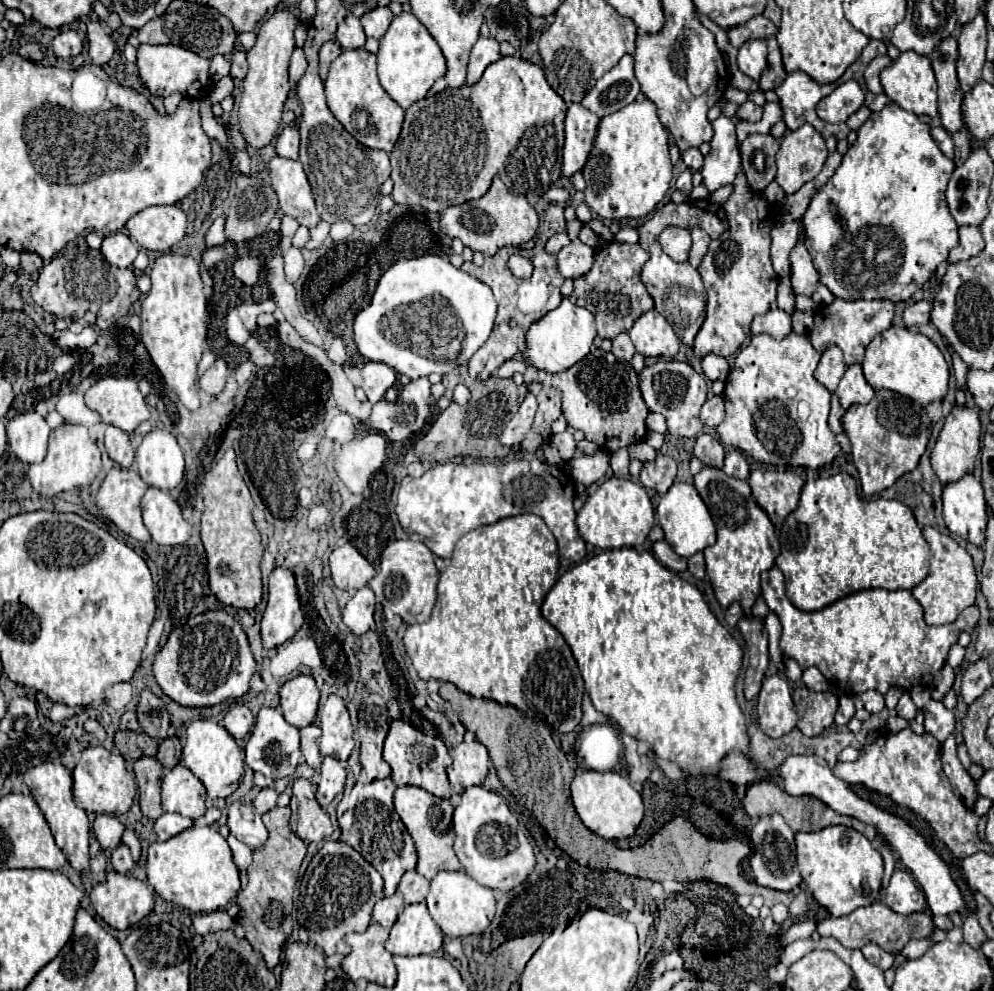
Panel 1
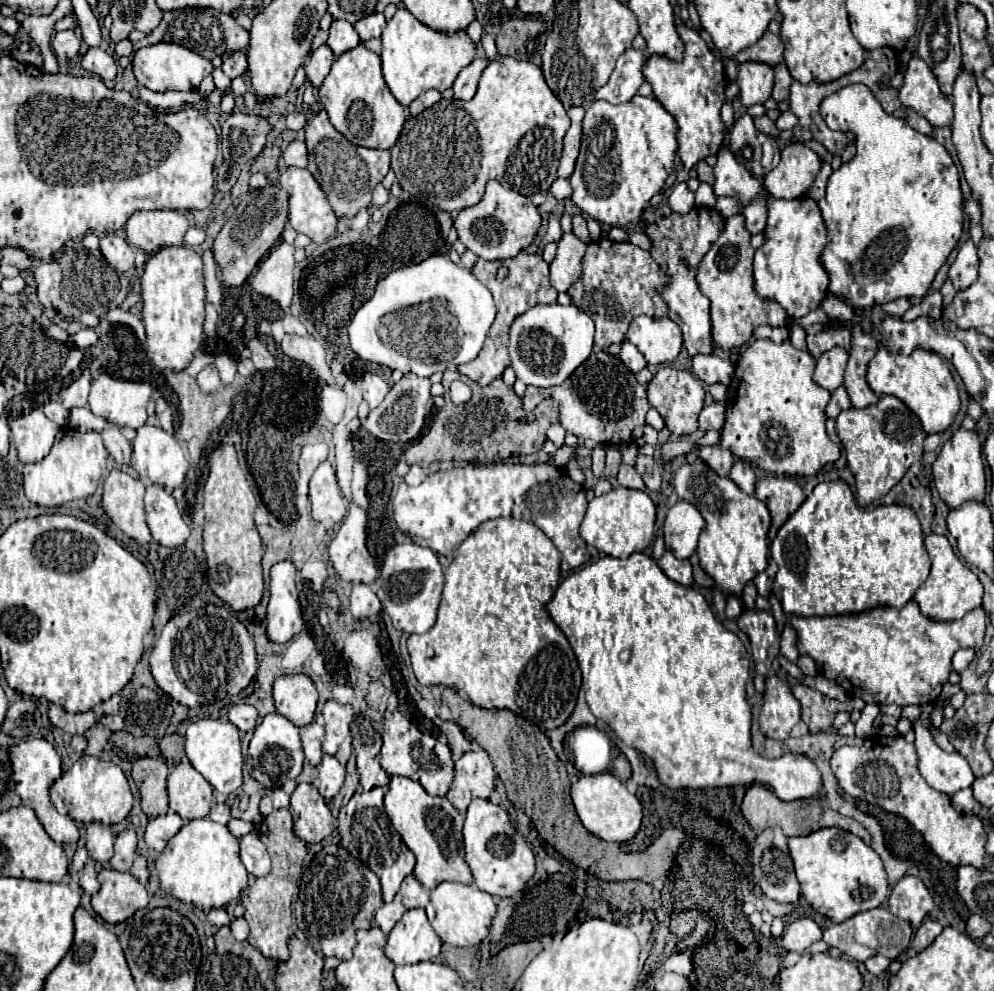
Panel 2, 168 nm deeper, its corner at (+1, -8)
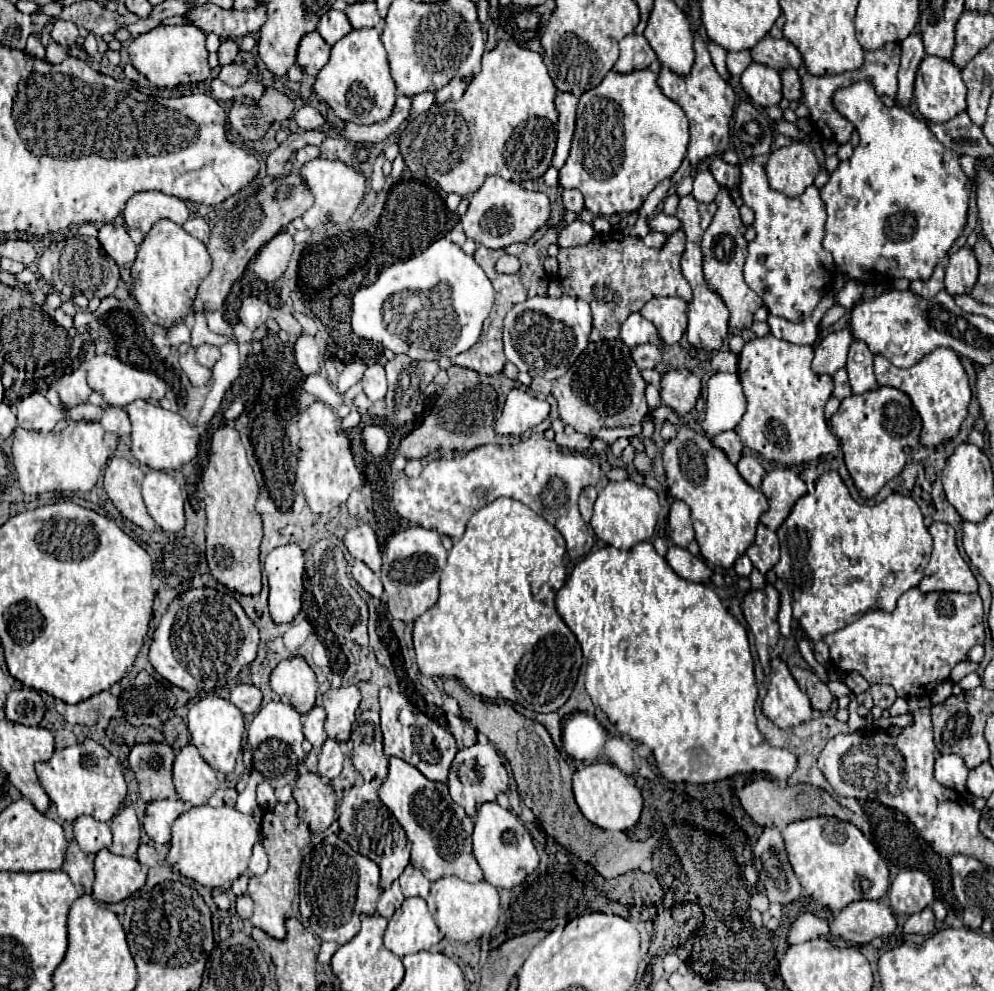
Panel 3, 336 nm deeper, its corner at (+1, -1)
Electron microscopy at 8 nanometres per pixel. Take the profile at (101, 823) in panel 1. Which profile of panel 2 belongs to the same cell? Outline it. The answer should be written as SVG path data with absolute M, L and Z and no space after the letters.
M93 822L85 830L85 840L87 840L87 850L91 852L95 862L107 862L113 858L113 842L115 834L111 832L109 826L103 826L101 822Z

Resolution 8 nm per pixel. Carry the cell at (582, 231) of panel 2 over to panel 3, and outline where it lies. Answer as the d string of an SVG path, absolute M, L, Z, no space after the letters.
M563 189L561 199L563 199L563 207L567 211L573 211L577 215L583 211L583 195L579 189Z

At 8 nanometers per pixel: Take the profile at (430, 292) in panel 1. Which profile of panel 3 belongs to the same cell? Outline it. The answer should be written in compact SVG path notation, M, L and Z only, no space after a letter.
M443 237L417 257L399 261L385 269L373 285L361 287L353 295L351 327L357 337L375 341L381 347L391 349L393 353L405 353L415 361L431 361L443 355L455 357L477 343L481 325L493 307L493 299L493 285L485 271L479 267L479 263L471 255L467 255L459 245Z

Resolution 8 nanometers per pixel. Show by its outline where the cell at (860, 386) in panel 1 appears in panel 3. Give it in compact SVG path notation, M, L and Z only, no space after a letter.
M853 341L847 359L847 373L853 393L865 393L877 389L877 379L873 375L873 353L863 341Z

